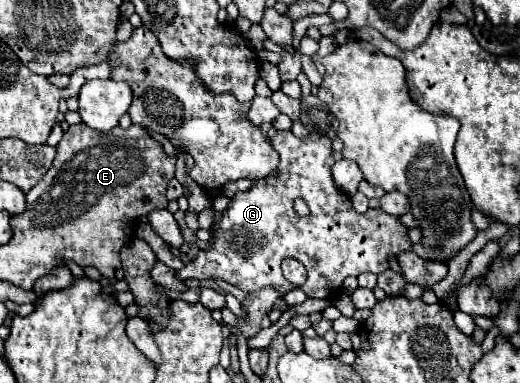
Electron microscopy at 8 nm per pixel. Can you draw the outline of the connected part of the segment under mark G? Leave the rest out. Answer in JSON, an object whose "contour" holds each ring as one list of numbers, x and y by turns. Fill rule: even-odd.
{"contour":[[277,132,277,136,271,140,273,148,279,152,281,162,279,162,279,176,267,176,259,179,251,190,247,192,237,192,231,198,231,204,223,212,221,226,217,230,217,236,213,238,211,246,207,250,201,250,199,256,185,264,181,270,177,270,177,276,181,280,189,278,219,278,225,280,243,292,253,292,263,286,275,286,281,294,287,294,295,286,283,278,281,272,281,262,283,258,295,258,307,268,307,280,301,286,301,290,309,298,333,298,335,294,341,292,343,280,347,276,359,276,365,272,379,274,387,270,387,254,399,254,403,250,411,248,407,228,399,222,397,216,389,216,377,210,367,210,365,214,357,214,351,208,351,200,347,194,339,192,333,184,331,178,331,164,335,162,331,158,331,140,321,136,321,134,309,134,305,140,295,138,293,132],[295,198,303,198,309,206,309,216,299,216,293,208]]}

